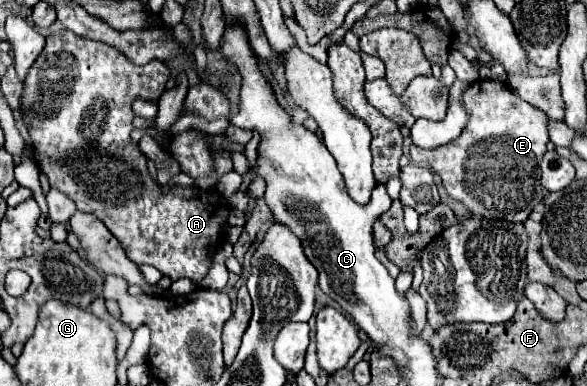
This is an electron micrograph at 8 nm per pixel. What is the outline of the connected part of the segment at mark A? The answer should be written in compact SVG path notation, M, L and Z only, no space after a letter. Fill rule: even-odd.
M60 31L46 39L44 51L26 75L20 97L20 113L34 145L34 161L54 189L66 193L76 203L78 211L96 215L122 243L126 255L134 263L154 265L172 281L188 277L198 285L206 277L212 257L222 245L222 227L228 223L230 203L226 205L226 199L216 189L204 191L198 187L174 185L170 191L162 191L148 173L146 155L136 143L132 143L132 103L136 99L160 99L166 91L166 81L168 67L162 61L150 61L138 67L106 43L86 41L72 31ZM82 131L100 133L94 141L90 141Z

